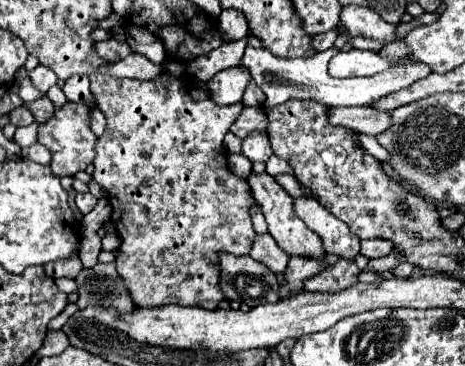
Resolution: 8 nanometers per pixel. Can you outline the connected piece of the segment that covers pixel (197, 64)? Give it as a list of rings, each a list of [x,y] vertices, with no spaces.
[[[242,39],[240,43],[232,43],[232,45],[220,45],[218,49],[192,59],[186,71],[194,81],[206,83],[214,73],[226,67],[238,67],[242,61],[244,49],[246,49],[246,39]]]

